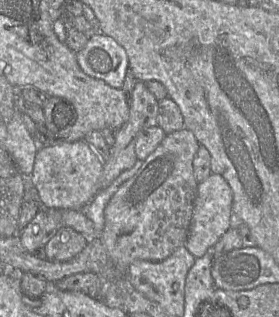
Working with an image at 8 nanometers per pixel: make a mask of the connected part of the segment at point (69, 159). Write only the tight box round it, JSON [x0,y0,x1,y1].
[31,140,103,210]

